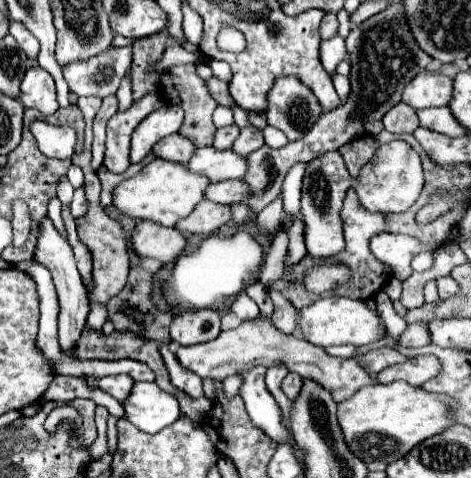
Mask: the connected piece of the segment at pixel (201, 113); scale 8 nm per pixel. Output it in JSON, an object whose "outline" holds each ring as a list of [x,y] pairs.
{"outline":[[[171,66],[169,74],[175,76],[181,106],[185,110],[185,120],[179,132],[191,138],[197,147],[212,146],[217,128],[211,114],[217,102],[211,98],[201,78],[195,74],[195,66]]]}

